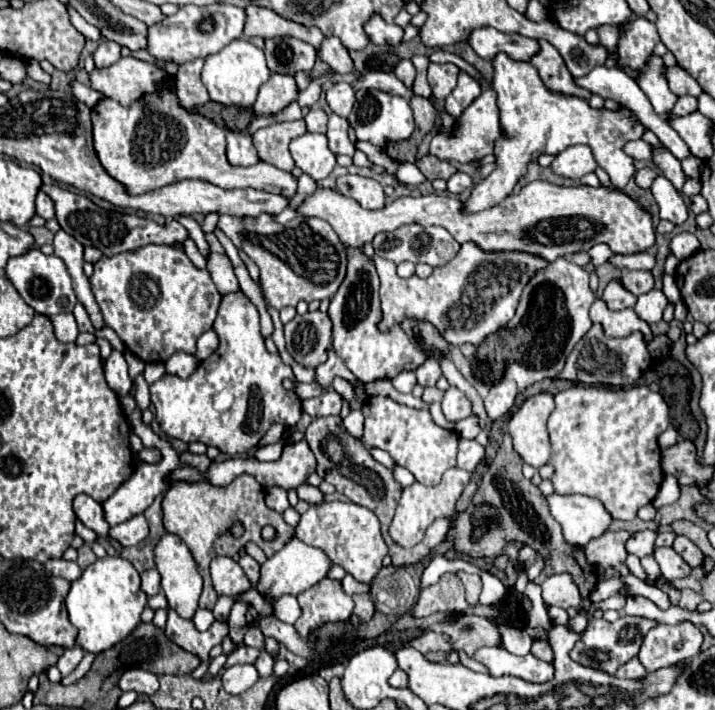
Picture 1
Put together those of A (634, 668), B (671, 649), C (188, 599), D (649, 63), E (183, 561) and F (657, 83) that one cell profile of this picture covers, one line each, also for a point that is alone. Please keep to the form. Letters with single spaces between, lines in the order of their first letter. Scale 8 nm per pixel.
A
B
C E
D F

